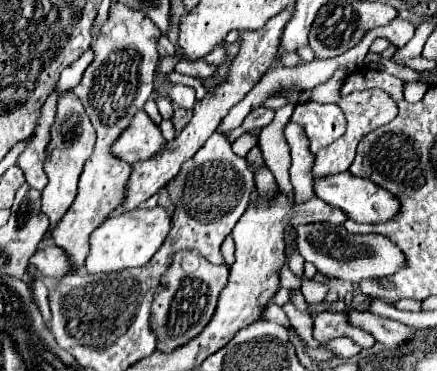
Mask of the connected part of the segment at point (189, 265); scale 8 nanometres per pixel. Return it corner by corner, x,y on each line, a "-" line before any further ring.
182,250
174,256
174,262
164,272
160,286
154,294
152,302
152,318
150,328
158,338
158,350
172,352
174,348
186,344
194,336
202,332
202,328
210,322
212,312
216,308
216,300
220,290
228,280
228,268
208,264
196,250

